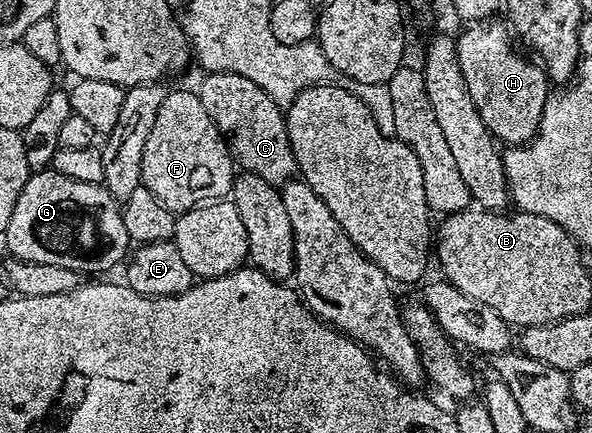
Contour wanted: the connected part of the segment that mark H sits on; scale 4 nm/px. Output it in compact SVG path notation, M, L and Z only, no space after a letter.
M484 20L468 25L467 31L458 35L455 51L461 64L461 76L465 76L465 88L469 88L469 96L473 96L473 104L477 104L477 112L481 112L487 131L500 143L521 146L530 142L539 131L539 121L543 119L543 109L549 97L549 75L538 61L530 62L525 55L515 51L508 23L495 21Z

